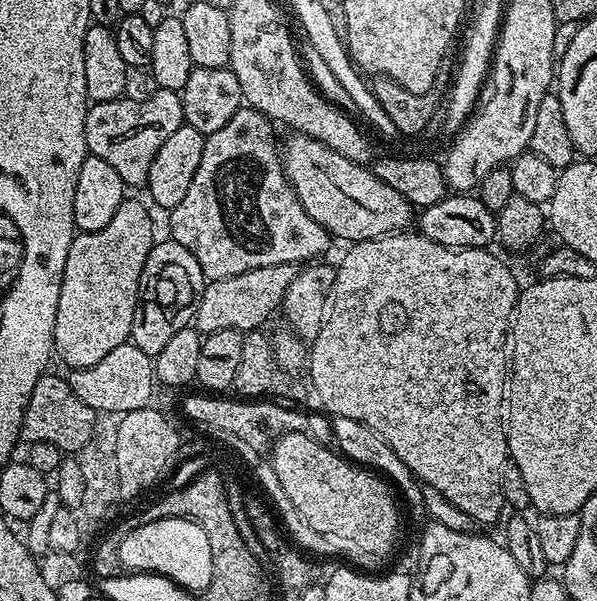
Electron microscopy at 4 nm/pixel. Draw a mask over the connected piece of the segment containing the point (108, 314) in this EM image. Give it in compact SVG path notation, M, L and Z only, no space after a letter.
M132 196L114 212L106 228L75 235L66 256L58 296L52 344L55 353L72 370L98 364L118 344L132 336L134 312L140 296L140 277L154 245L152 214Z

